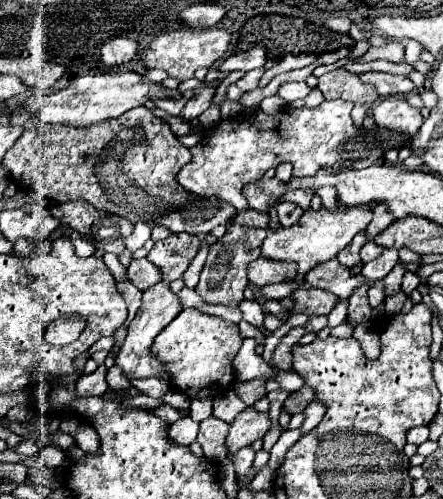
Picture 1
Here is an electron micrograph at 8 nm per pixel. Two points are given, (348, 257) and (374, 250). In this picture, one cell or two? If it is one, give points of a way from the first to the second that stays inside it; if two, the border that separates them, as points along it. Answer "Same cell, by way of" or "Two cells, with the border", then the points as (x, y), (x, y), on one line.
Two cells, with the border (362, 262), (360, 250), (361, 247), (366, 242), (368, 242), (368, 240)

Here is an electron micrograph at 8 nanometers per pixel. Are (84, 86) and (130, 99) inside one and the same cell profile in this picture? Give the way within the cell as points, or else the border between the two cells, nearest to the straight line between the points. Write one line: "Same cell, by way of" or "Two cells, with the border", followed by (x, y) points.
Same cell, by way of (107, 93)

